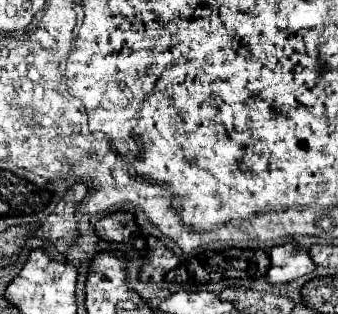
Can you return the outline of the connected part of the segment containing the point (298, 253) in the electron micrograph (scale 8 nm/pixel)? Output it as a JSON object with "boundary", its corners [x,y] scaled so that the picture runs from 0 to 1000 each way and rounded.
{"boundary":[[[873,777],[808,783],[796,815],[802,815],[802,847],[784,873],[784,892],[796,904],[867,898],[867,892],[879,892],[879,885],[891,885],[938,854],[926,841],[914,803],[891,783],[873,783]]]}

